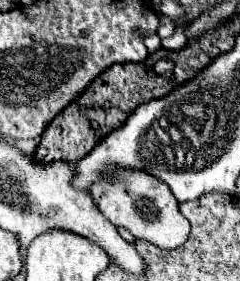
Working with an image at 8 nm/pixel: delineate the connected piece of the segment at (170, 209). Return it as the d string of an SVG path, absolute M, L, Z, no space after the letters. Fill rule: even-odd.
M126 172L126 174L114 174L114 178L98 182L92 190L92 198L100 212L118 228L126 228L132 236L144 238L156 246L162 248L178 248L186 242L190 234L188 220L180 214L178 202L172 194L172 190L156 180L154 176L148 176L144 172Z

